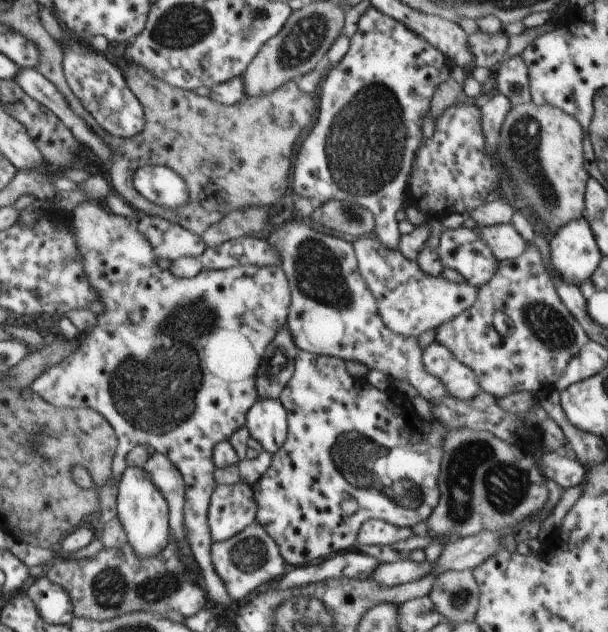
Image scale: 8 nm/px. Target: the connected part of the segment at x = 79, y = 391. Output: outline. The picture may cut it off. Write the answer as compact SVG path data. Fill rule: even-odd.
M89 200L80 203L73 213L74 237L76 237L76 247L78 247L78 251L82 255L82 261L84 261L84 271L88 273L88 281L90 281L92 289L96 291L98 300L105 303L106 310L97 315L98 321L92 327L92 331L79 336L81 341L80 347L70 357L66 357L64 361L39 375L31 384L30 389L42 397L44 401L60 409L90 408L96 410L111 422L112 429L115 429L116 435L121 439L121 446L116 451L115 468L112 469L112 481L108 481L108 485L104 485L104 489L100 489L100 509L102 509L102 513L99 515L98 522L107 522L117 517L116 497L118 495L118 483L120 483L120 475L126 454L134 446L148 445L148 447L154 447L158 453L163 453L174 463L184 478L184 497L186 497L186 503L184 503L184 531L186 531L186 541L188 541L188 547L192 551L192 557L198 563L198 569L202 573L202 589L204 589L210 605L222 605L223 608L226 608L232 604L234 599L230 597L222 579L220 579L220 575L214 569L211 555L213 541L210 539L211 533L210 527L208 527L208 505L210 497L212 497L212 493L214 493L214 489L217 487L216 479L212 477L216 468L212 461L212 451L214 445L229 440L230 436L237 429L245 426L246 413L248 413L250 407L256 403L259 397L256 389L256 374L259 371L260 362L263 360L264 352L266 352L266 347L270 345L270 341L276 337L276 333L282 329L282 325L287 325L287 315L291 303L291 289L289 288L286 274L281 266L278 265L237 265L236 267L223 270L204 268L198 275L191 278L174 277L169 269L163 270L159 266L158 261L153 257L152 251L154 249L148 243L148 238L140 233L137 217L122 217L119 214L108 213L100 205L90 203ZM134 309L140 309L140 313L144 315L144 321L136 323L136 325L128 325L128 311L134 311Z

